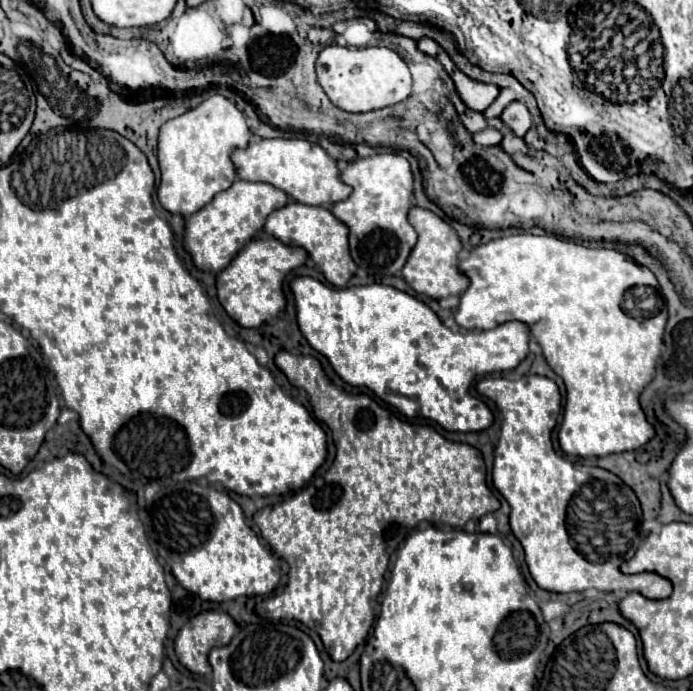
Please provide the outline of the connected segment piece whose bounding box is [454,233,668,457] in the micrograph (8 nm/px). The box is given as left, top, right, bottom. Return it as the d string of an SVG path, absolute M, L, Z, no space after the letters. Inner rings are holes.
M520 233L520 235L510 235L510 237L502 237L502 239L494 239L490 243L478 245L468 259L460 261L460 271L464 275L470 277L470 287L460 295L460 305L454 313L454 319L460 327L464 329L476 329L476 331L488 331L494 329L494 323L502 325L506 321L522 321L528 323L532 327L532 335L536 337L536 341L540 343L544 357L548 361L548 365L552 367L552 371L556 375L560 375L564 379L566 385L566 407L564 407L564 421L560 425L560 447L570 453L570 455L580 455L580 457L606 457L610 453L622 453L622 451L630 451L630 449L638 449L642 447L646 441L650 441L650 437L654 437L656 429L646 421L646 415L640 407L640 393L642 389L654 379L654 369L656 369L656 361L662 353L662 337L664 337L664 329L666 329L666 303L664 297L660 293L660 285L654 277L654 273L650 269L646 269L644 265L638 265L632 257L626 257L620 251L614 249L594 249L594 247L584 247L578 245L576 241L572 243L572 239L563 238L552 233L544 233L540 235Z

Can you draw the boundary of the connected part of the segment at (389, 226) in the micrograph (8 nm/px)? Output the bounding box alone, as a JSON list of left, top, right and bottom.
[332,153,416,275]

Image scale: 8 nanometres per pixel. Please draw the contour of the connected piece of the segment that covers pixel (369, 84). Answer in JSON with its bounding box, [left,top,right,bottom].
[316,47,410,113]

